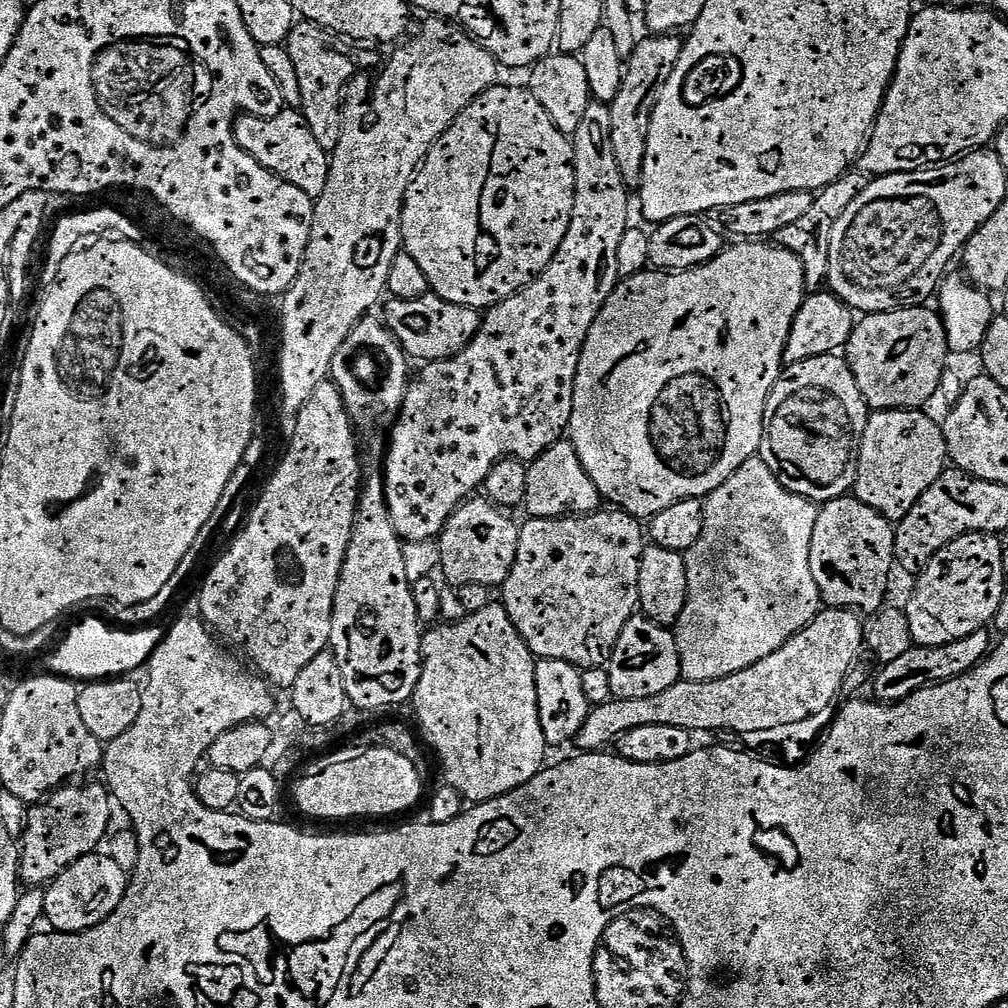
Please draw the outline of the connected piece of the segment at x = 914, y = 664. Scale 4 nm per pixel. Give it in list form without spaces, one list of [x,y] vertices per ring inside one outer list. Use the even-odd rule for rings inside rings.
[[[981,630],[970,634],[966,638],[958,638],[956,642],[942,644],[940,646],[911,646],[900,658],[885,663],[876,676],[876,696],[880,702],[895,702],[905,700],[912,692],[920,688],[927,688],[929,684],[935,684],[942,680],[953,680],[976,667],[981,660],[987,657],[993,647],[994,640],[988,637],[987,631]]]

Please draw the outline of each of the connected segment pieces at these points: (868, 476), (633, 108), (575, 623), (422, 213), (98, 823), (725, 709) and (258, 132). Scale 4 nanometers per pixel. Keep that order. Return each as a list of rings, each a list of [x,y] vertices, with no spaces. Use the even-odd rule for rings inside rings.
[[[885,408],[868,417],[864,437],[858,442],[855,499],[893,522],[899,522],[918,498],[944,473],[949,463],[944,429],[927,416],[927,411]]]
[[[648,34],[645,37],[626,61],[620,89],[610,101],[610,142],[614,146],[614,162],[618,164],[644,164],[646,138],[656,98],[670,74],[674,74],[674,66],[678,66],[678,58],[684,49],[684,40],[676,34]]]
[[[623,510],[600,511],[523,521],[514,566],[502,586],[502,603],[533,657],[565,660],[581,670],[603,665],[612,655],[622,626],[637,611],[638,570],[646,547],[645,525],[643,528],[637,517]]]
[[[497,83],[487,88],[465,106],[464,111],[456,117],[456,121],[440,135],[440,139],[432,145],[424,163],[419,165],[410,186],[404,195],[404,205],[400,215],[400,239],[403,251],[408,252],[418,266],[426,273],[428,287],[435,295],[453,304],[465,304],[468,308],[487,310],[493,304],[502,302],[508,296],[513,296],[518,289],[525,288],[531,280],[536,279],[540,272],[554,258],[558,246],[562,246],[562,238],[566,238],[566,230],[572,221],[574,210],[574,166],[572,165],[572,141],[565,133],[554,126],[550,114],[538,102],[532,91],[527,87],[507,88]]]
[[[72,782],[56,789],[27,813],[20,848],[20,875],[28,886],[44,886],[61,876],[74,862],[93,855],[109,835],[114,800],[103,783]]]
[[[825,607],[817,612],[816,617],[799,632],[783,644],[774,654],[754,662],[746,670],[738,670],[729,676],[717,680],[677,680],[670,690],[662,690],[662,694],[654,694],[641,700],[617,700],[612,698],[605,704],[595,705],[589,711],[580,729],[575,732],[574,744],[580,752],[598,752],[615,745],[617,738],[638,726],[662,724],[686,728],[693,734],[708,732],[714,734],[720,724],[732,728],[772,728],[772,724],[784,724],[784,720],[797,720],[808,712],[816,712],[816,708],[824,708],[828,704],[828,696],[832,692],[842,692],[844,679],[856,660],[856,651],[865,643],[865,625],[860,625],[861,617],[847,608]]]
[[[280,112],[277,116],[266,117],[265,120],[240,114],[234,121],[234,131],[240,148],[281,180],[298,186],[307,196],[313,198],[319,198],[326,190],[330,156],[322,150],[322,146],[318,146],[318,138],[310,134],[310,126],[304,121],[303,112]]]

